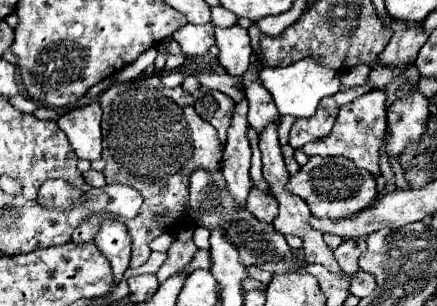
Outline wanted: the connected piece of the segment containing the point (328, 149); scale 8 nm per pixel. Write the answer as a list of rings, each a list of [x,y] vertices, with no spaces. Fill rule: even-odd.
[[[369,91],[361,97],[357,97],[353,103],[343,105],[339,109],[337,121],[331,129],[331,133],[321,139],[321,141],[313,141],[309,145],[303,145],[301,151],[305,155],[341,155],[351,159],[357,167],[367,169],[375,179],[381,177],[381,169],[379,169],[379,151],[383,145],[383,137],[385,137],[385,91]]]

